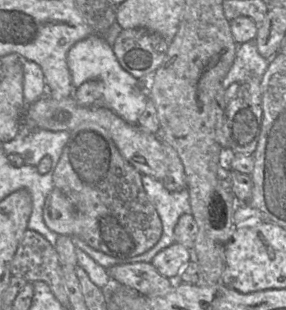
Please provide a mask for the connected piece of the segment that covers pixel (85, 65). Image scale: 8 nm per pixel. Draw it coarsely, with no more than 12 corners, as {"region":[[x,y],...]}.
{"region":[[93,34],[74,44],[67,64],[74,88],[101,85],[101,103],[128,123],[150,99]]}

